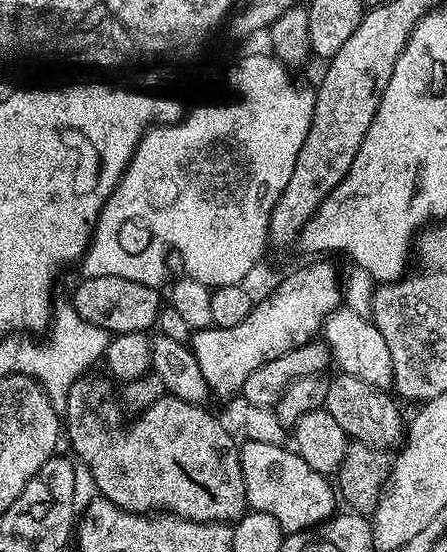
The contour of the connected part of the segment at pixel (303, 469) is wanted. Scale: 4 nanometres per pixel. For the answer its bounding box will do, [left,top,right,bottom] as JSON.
[239,441,339,535]

